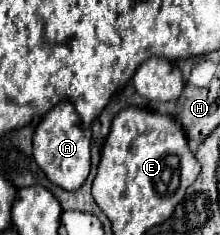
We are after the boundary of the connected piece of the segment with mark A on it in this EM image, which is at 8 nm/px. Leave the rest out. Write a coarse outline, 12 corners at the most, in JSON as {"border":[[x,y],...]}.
{"border":[[61,102],[39,122],[33,158],[53,184],[89,176],[91,130]]}

